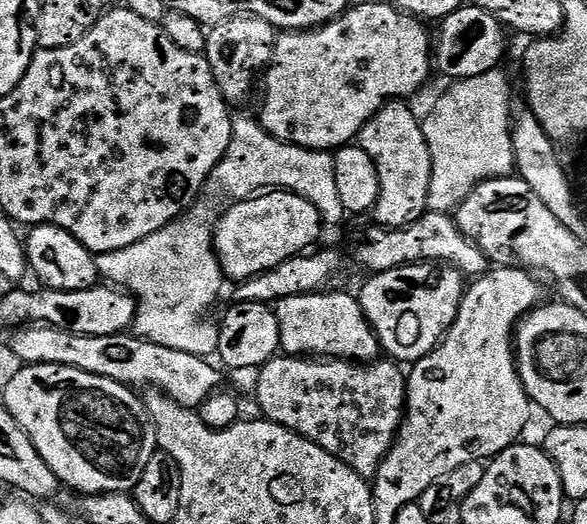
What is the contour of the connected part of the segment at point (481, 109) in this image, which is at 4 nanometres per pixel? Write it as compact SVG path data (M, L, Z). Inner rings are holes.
M492 70L453 82L448 93L439 96L433 113L422 121L433 163L431 212L453 212L483 182L515 174L514 113L510 107L510 85L502 72Z

